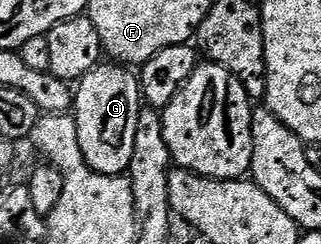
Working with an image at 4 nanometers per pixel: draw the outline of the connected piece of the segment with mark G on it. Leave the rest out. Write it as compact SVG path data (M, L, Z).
M123 64L95 66L80 79L74 90L74 117L78 124L78 144L90 169L113 176L127 171L134 156L134 136L138 136L141 109L139 77Z

